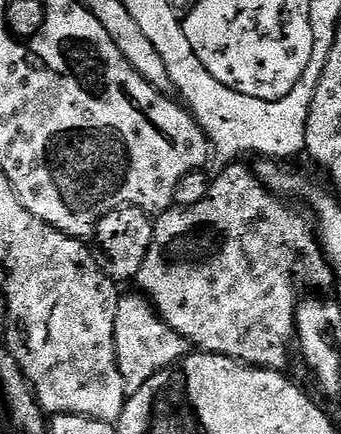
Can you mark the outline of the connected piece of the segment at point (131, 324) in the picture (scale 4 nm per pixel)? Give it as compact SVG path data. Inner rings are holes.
M123 295L119 299L116 310L116 334L114 335L116 362L120 370L120 378L124 378L127 393L140 390L140 386L144 386L148 378L160 374L160 370L171 368L188 352L185 338L176 334L172 326L165 324L145 295L137 295Z

